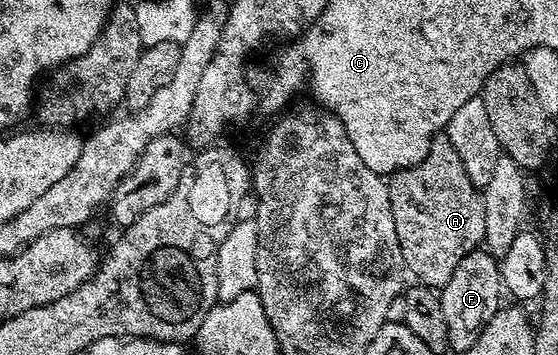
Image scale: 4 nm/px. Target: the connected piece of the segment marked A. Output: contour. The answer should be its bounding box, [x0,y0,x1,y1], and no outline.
[387,137,490,288]

